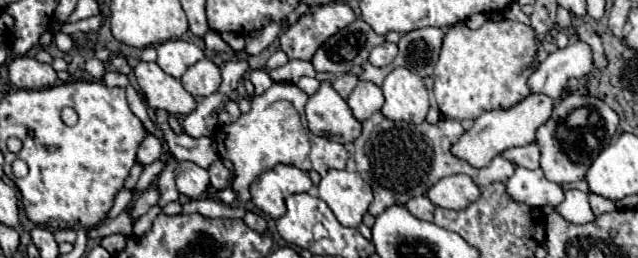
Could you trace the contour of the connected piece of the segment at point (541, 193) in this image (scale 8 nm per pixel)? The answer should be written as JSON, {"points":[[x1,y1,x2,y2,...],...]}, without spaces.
{"points":[[517,167,513,177,507,181,507,191,515,201,523,201,531,207,555,207,563,201,565,193,561,185,547,181,543,169]]}

